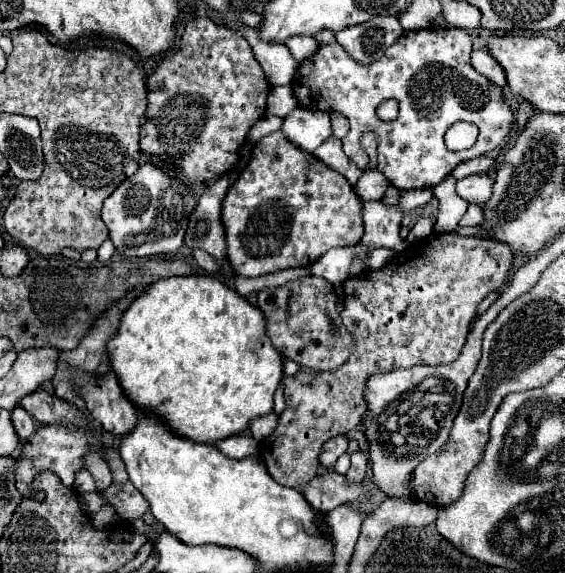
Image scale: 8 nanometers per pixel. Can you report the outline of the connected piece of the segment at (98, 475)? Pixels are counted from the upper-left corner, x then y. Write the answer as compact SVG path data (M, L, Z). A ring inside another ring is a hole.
M91 453L91 455L85 457L85 469L91 471L99 491L105 491L111 485L109 465L105 465L105 461L101 461L101 457L97 457L97 453Z

